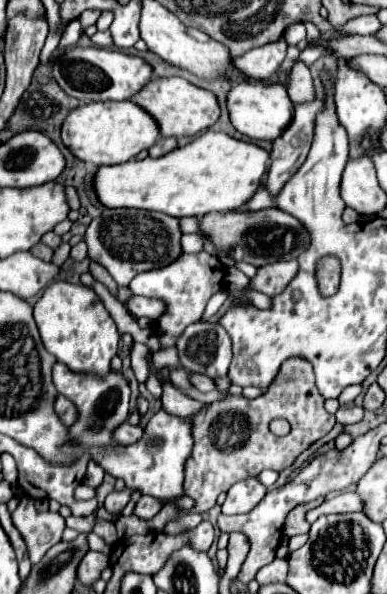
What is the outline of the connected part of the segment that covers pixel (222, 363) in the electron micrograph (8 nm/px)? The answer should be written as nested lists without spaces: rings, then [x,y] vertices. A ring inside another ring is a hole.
[[[201,320],[183,330],[177,338],[179,362],[199,374],[224,376],[231,364],[231,338],[221,324]]]

